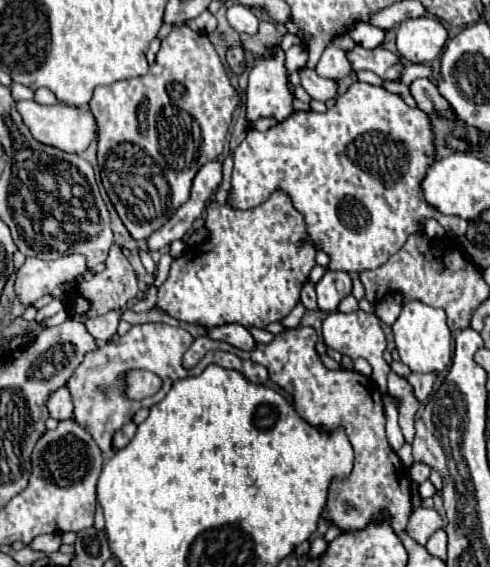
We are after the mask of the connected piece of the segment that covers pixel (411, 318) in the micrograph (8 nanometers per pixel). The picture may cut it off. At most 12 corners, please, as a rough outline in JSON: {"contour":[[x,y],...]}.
{"contour":[[421,301],[393,323],[399,357],[411,371],[451,363],[443,309]]}

